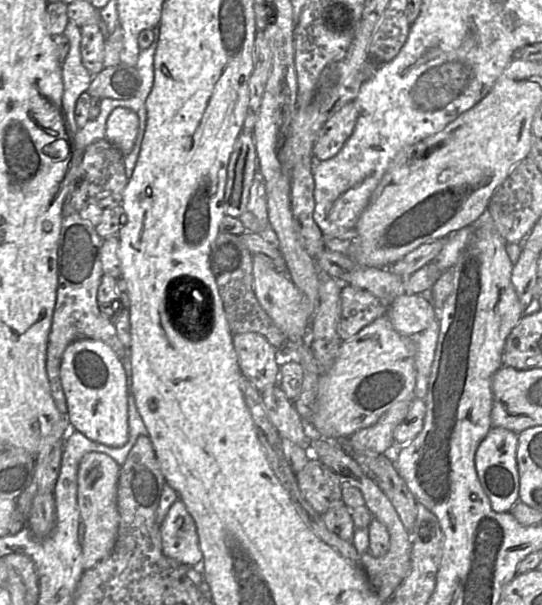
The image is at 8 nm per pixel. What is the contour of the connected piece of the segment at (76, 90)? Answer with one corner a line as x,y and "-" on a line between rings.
69,20
63,34
68,38
70,48
62,63
62,108
74,135
78,130
74,116
76,102
79,96
88,90
93,75
82,63
80,51
81,28

